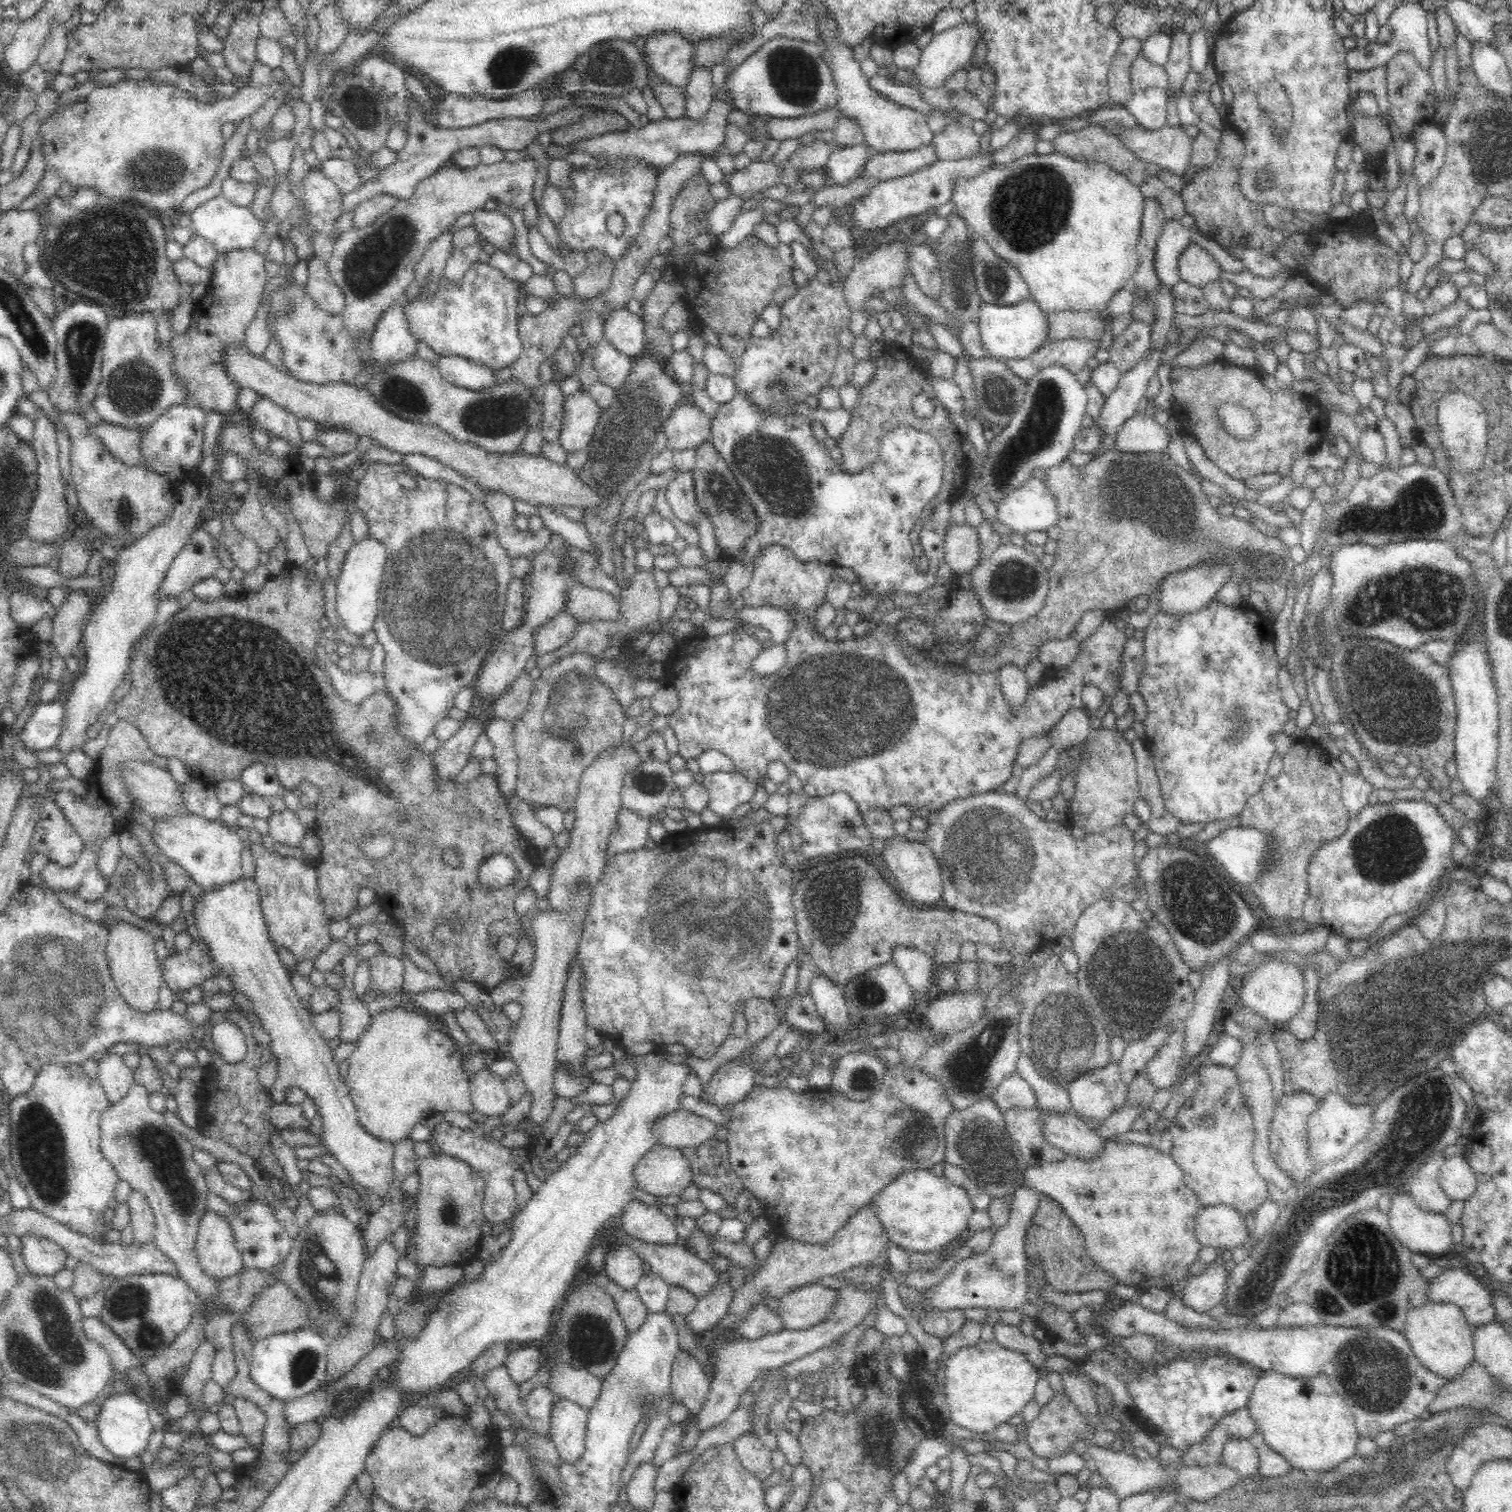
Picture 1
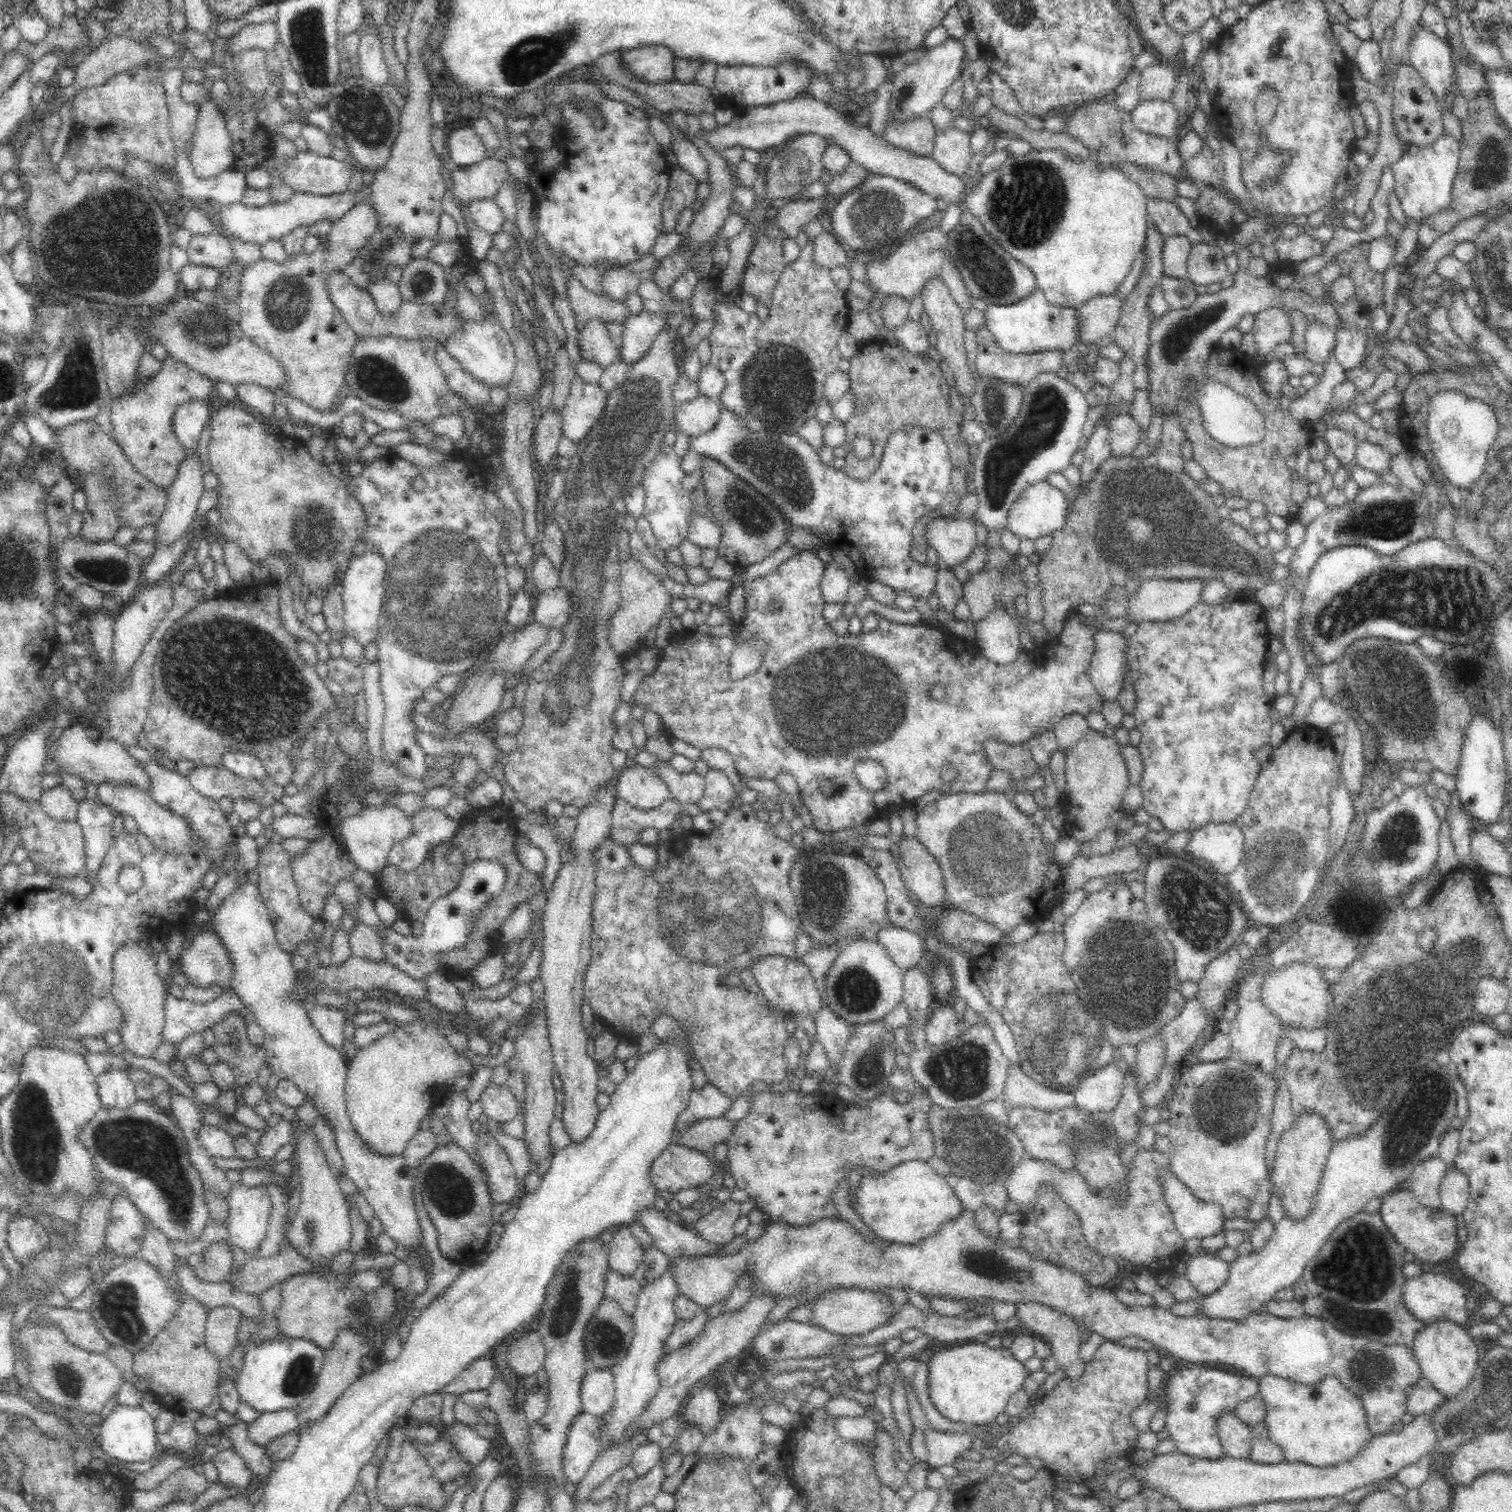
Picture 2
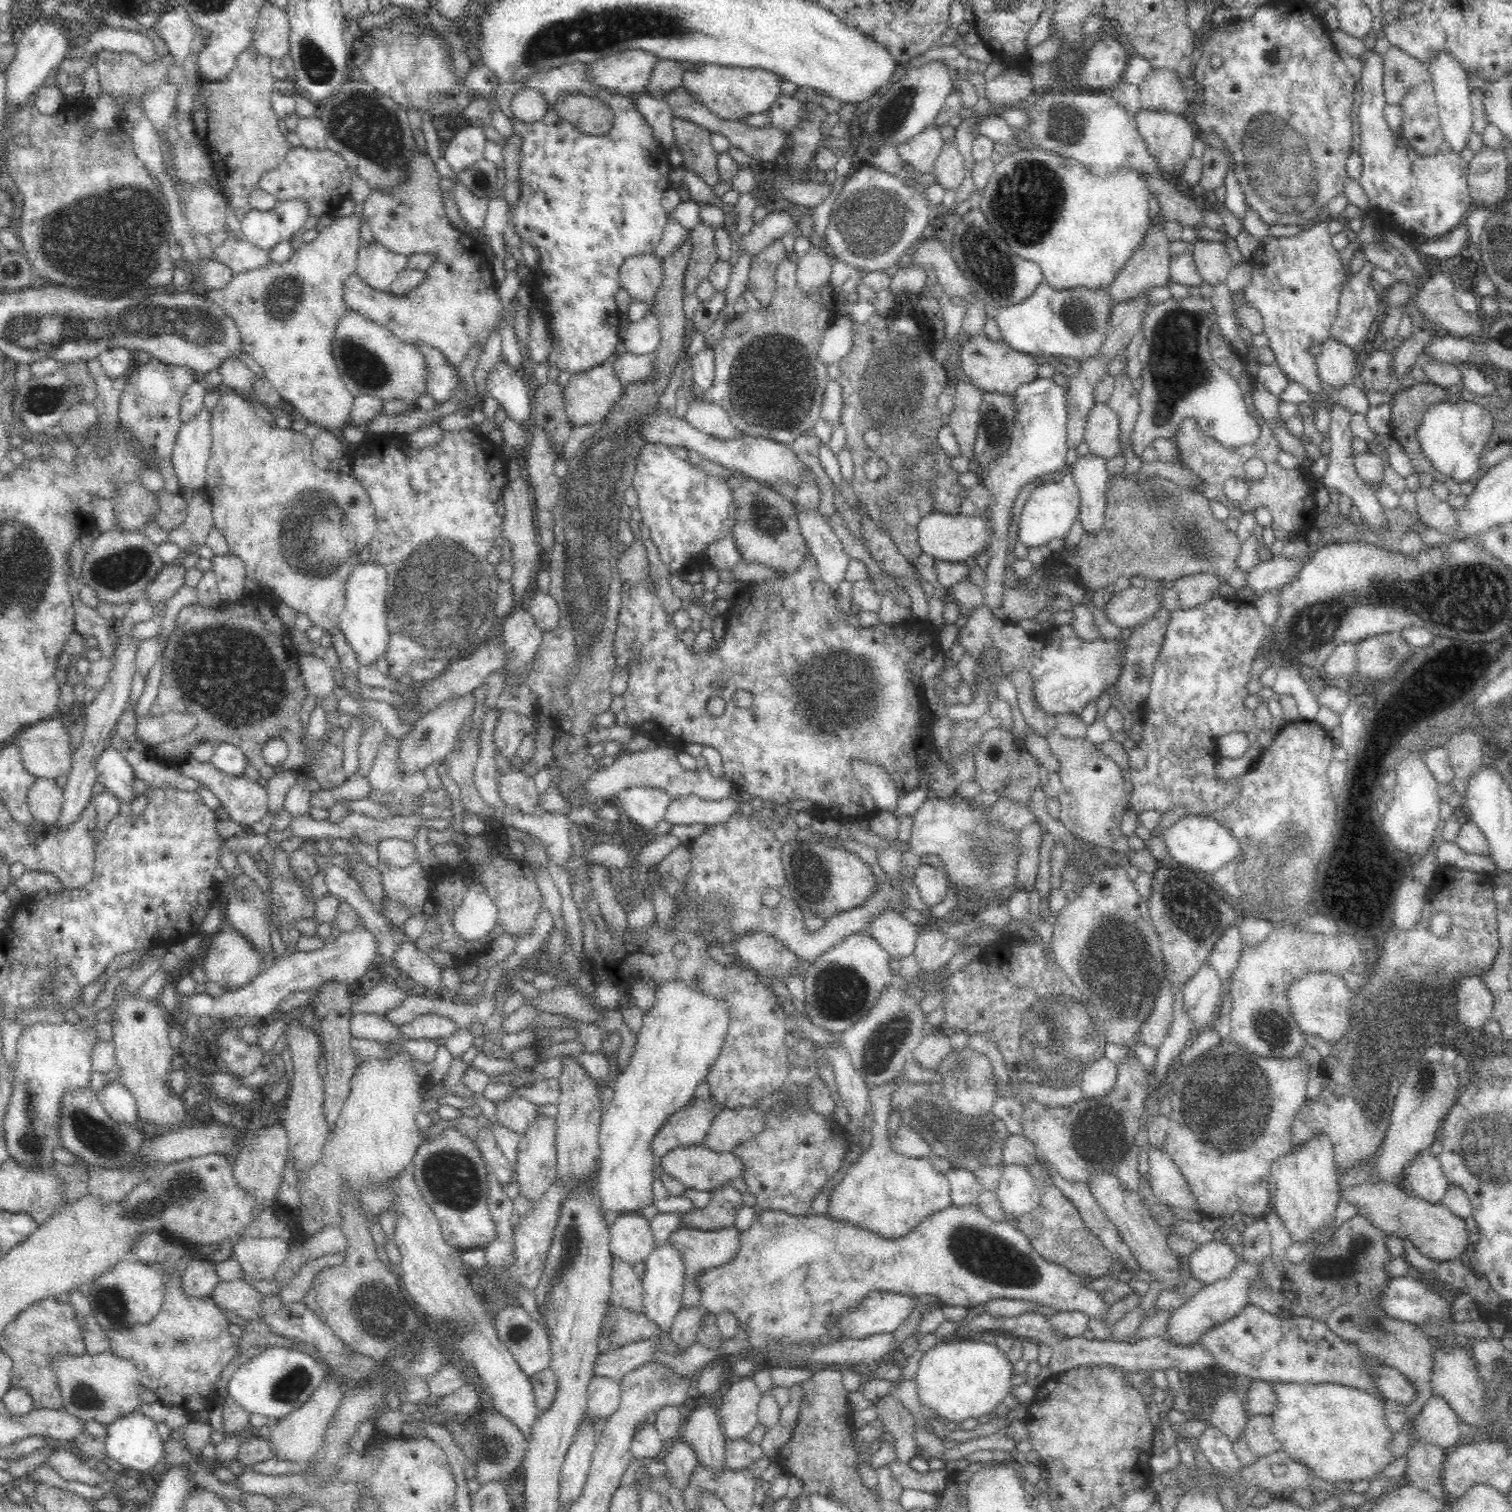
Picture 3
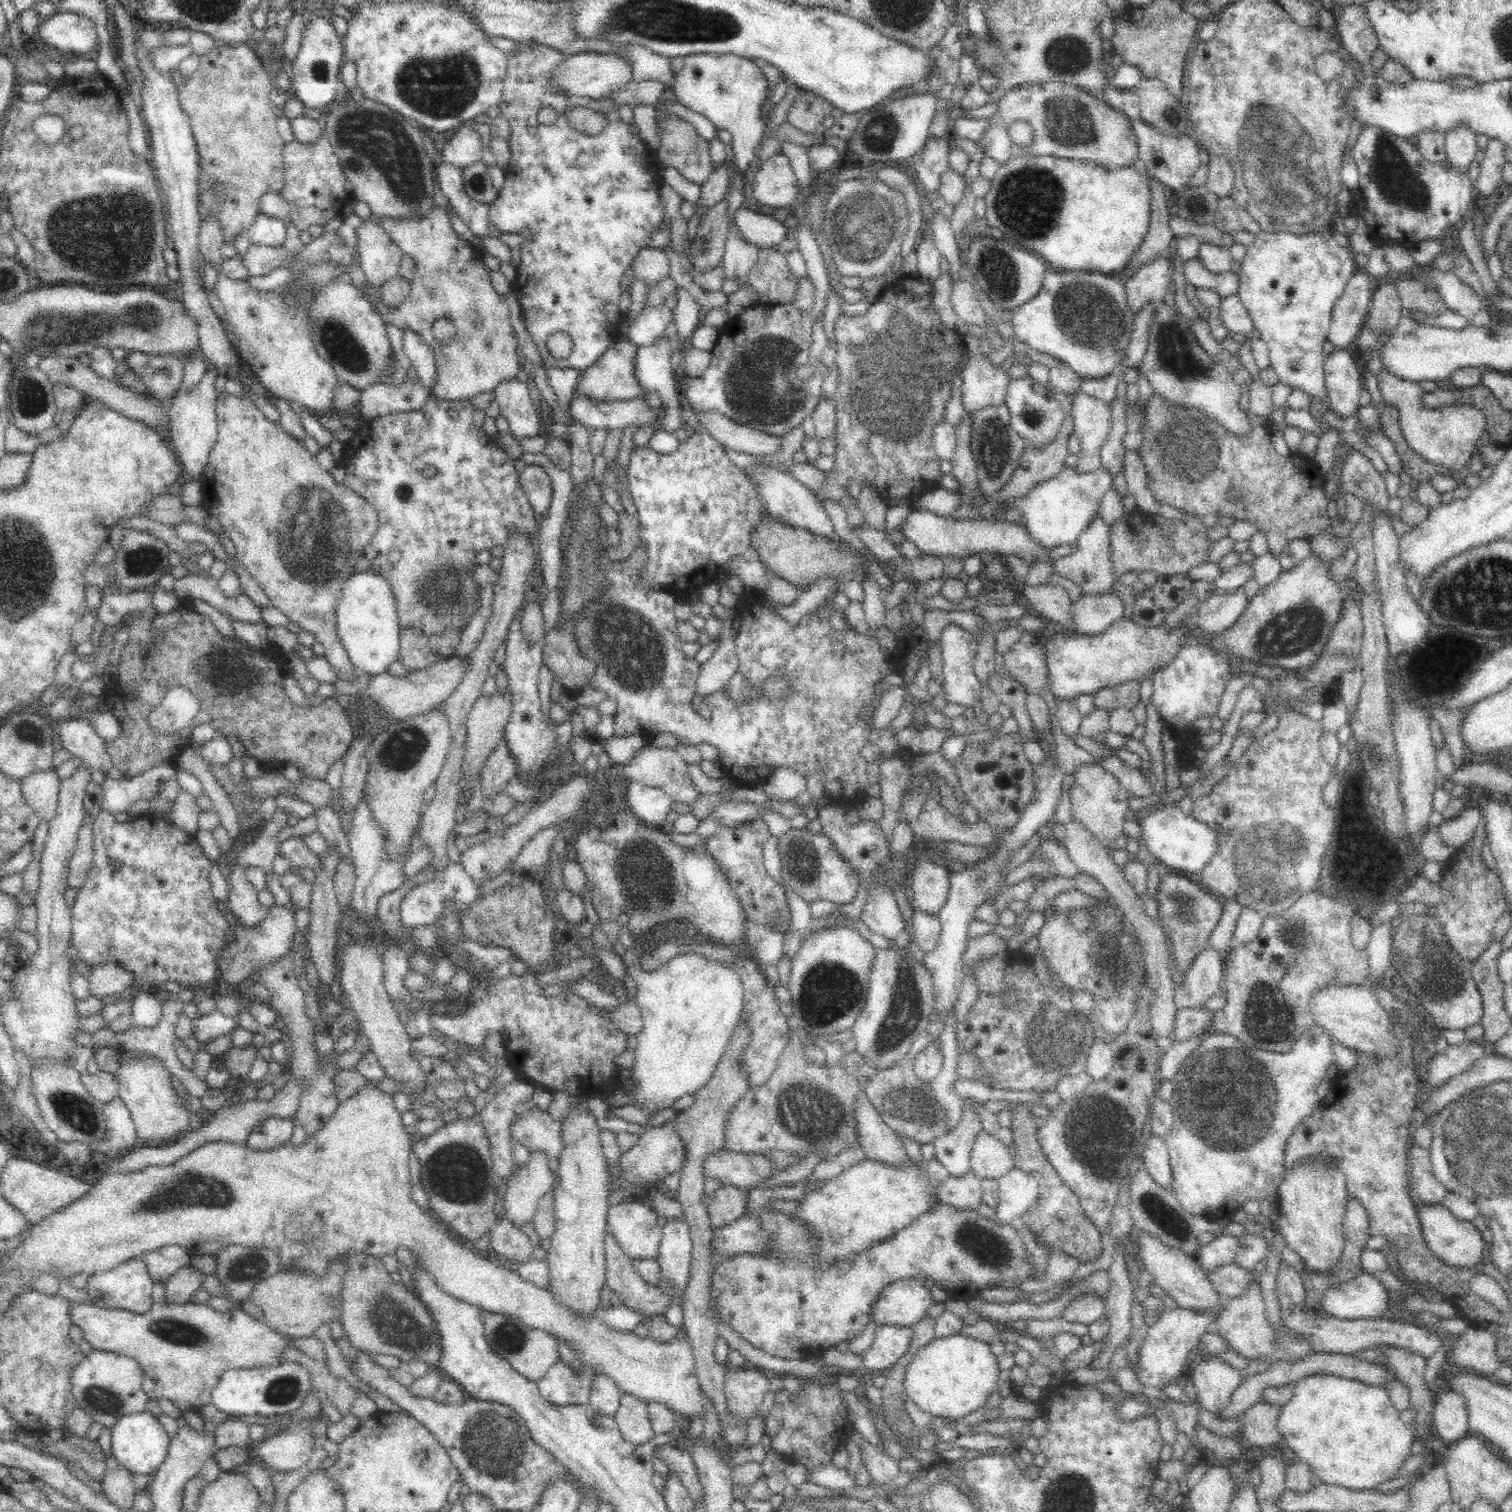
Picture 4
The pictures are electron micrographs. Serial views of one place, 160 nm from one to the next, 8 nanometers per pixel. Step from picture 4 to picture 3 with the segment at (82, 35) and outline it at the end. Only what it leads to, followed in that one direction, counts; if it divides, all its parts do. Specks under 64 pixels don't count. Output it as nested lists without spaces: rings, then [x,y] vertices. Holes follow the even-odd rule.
[[[34,21],[22,30],[15,57],[5,72],[7,87],[4,108],[6,108],[7,118],[11,117],[13,112],[20,110],[20,107],[32,102],[38,89],[51,82],[49,79],[51,73],[57,71],[58,65],[63,61],[62,56],[69,47],[68,39],[64,37],[64,28],[55,22],[41,24],[39,21]]]

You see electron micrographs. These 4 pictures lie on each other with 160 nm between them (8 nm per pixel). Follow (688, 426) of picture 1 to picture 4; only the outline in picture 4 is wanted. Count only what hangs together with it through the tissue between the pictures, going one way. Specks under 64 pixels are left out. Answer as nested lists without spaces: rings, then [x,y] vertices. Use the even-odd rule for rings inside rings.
[[[717,410],[695,412],[702,432],[717,440],[726,450],[753,455],[773,455],[780,448],[782,438],[768,435],[736,423]]]

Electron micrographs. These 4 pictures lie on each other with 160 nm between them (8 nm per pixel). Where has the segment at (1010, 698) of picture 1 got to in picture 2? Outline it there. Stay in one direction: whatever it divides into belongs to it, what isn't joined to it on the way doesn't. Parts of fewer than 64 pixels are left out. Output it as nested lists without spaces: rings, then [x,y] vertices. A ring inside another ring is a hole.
[[[995,610],[976,627],[980,652],[994,665],[1013,665],[1020,654],[1020,632],[1007,611]]]

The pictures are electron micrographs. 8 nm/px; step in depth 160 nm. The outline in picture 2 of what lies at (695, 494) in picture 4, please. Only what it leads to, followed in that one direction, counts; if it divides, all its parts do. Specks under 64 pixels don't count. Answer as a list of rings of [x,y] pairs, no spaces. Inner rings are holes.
[[[664,445],[658,458],[650,462],[644,471],[641,485],[646,491],[645,509],[643,518],[647,520],[654,535],[656,544],[662,550],[682,547],[688,534],[688,516],[694,512],[694,504],[690,493],[680,489],[680,482],[685,473],[677,462],[673,448]]]

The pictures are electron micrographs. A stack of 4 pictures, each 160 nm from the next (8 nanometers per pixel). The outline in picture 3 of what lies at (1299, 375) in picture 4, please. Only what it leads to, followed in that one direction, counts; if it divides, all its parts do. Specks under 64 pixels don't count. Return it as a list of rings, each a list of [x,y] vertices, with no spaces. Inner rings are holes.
[[[1329,215],[1298,234],[1288,237],[1271,236],[1259,243],[1250,258],[1252,278],[1243,290],[1248,304],[1256,308],[1264,319],[1264,333],[1270,349],[1276,355],[1275,363],[1286,373],[1288,381],[1300,383],[1308,393],[1322,393],[1322,402],[1326,394],[1319,384],[1315,358],[1308,354],[1308,349],[1320,345],[1331,336],[1339,296],[1350,277],[1328,231],[1328,224],[1333,219]],[[1336,403],[1330,408],[1330,421],[1328,430],[1328,442],[1330,443],[1329,463],[1326,466],[1326,474],[1320,479],[1322,484],[1329,490],[1338,488],[1342,495],[1348,496],[1356,504],[1358,510],[1373,530],[1380,530],[1384,524],[1384,515],[1382,515],[1382,506],[1376,499],[1372,489],[1366,484],[1360,475],[1356,473],[1355,456],[1353,456],[1352,447],[1352,429],[1350,429],[1350,416],[1348,411],[1343,410]]]

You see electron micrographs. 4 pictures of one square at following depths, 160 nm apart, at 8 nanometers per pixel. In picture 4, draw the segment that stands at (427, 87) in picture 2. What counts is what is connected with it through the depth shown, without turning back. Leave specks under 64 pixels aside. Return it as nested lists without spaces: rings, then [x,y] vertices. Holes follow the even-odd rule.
[[[432,199],[430,210],[420,214],[410,214],[404,218],[390,218],[389,216],[373,217],[388,233],[390,241],[400,247],[404,255],[411,256],[416,263],[416,272],[411,280],[411,289],[406,299],[397,304],[387,304],[381,300],[379,289],[373,285],[363,284],[354,286],[358,293],[373,306],[384,323],[392,325],[401,331],[410,330],[422,338],[422,341],[434,352],[438,365],[438,382],[434,386],[432,397],[450,402],[458,400],[471,401],[480,394],[486,394],[496,389],[501,383],[516,379],[518,362],[516,356],[517,338],[511,324],[509,306],[503,296],[491,283],[492,271],[482,262],[478,247],[464,244],[458,238],[458,233],[452,228],[452,223],[446,212]],[[444,318],[450,320],[456,331],[447,342],[436,340],[433,334],[434,323]]]

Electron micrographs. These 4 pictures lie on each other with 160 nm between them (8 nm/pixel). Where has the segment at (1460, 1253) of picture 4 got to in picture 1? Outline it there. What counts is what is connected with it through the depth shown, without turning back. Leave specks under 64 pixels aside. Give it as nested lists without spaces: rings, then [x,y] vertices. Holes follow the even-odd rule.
[[[1409,1192],[1396,1193],[1391,1200],[1387,1212],[1391,1231],[1406,1248],[1414,1253],[1427,1255],[1432,1258],[1448,1252],[1452,1248],[1451,1221],[1442,1213],[1429,1213],[1422,1210],[1415,1202]]]

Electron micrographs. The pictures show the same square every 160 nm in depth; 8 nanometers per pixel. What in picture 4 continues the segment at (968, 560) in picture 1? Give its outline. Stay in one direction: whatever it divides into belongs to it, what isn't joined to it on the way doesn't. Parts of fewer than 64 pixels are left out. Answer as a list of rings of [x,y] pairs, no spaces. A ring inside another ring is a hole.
[[[909,510],[909,515],[901,519],[903,532],[908,541],[913,542],[920,552],[926,556],[952,557],[963,560],[972,555],[999,555],[1006,558],[1009,555],[1023,558],[1026,564],[1034,563],[1047,548],[1034,543],[1028,531],[1021,523],[1009,523],[1004,520],[955,519],[952,516],[940,516],[927,510]]]

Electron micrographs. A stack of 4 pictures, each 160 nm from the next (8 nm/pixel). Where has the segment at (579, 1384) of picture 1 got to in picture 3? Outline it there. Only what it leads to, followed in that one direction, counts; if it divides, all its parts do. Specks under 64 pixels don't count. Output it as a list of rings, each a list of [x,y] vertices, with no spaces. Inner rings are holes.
[[[596,1374],[587,1386],[586,1415],[592,1419],[608,1419],[620,1405],[621,1383]]]

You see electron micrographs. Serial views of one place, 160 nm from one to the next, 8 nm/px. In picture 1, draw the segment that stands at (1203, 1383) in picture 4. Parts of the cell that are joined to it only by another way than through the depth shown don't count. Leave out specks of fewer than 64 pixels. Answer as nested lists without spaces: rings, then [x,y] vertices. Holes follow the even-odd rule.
[[[1234,1439],[1224,1447],[1223,1464],[1246,1479],[1258,1474],[1259,1456],[1249,1439]]]

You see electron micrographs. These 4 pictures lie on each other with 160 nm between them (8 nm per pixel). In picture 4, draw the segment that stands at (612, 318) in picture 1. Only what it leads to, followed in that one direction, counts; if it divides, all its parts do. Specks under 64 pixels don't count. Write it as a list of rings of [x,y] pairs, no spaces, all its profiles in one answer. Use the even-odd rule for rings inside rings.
[[[663,304],[644,308],[629,328],[626,340],[637,348],[652,346],[672,326],[673,314]]]

